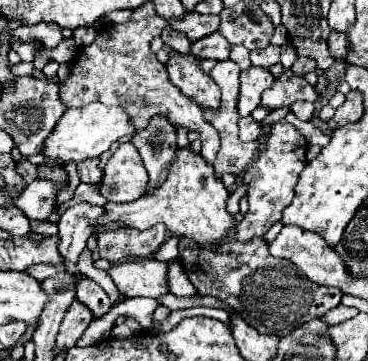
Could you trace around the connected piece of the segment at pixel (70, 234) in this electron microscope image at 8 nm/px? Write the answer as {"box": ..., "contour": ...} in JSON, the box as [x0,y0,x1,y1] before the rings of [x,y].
{"box":[58,203,104,279],"contour":[[[88,203],[74,205],[62,213],[62,219],[58,223],[58,251],[64,259],[66,273],[72,275],[72,279],[80,277],[80,271],[76,267],[78,257],[82,249],[86,247],[86,239],[92,235],[90,221],[96,221],[104,213],[104,207],[94,207]]]}

